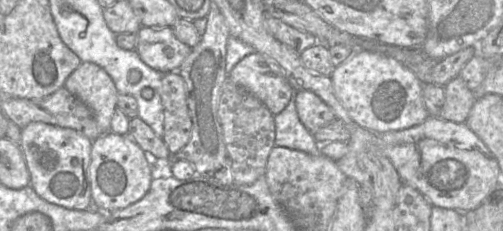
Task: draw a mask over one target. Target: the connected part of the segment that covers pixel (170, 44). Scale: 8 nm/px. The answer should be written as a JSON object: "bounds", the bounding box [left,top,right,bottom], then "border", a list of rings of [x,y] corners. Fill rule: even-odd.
{"bounds":[135,26,191,74],"border":[[[141,26],[135,51],[140,59],[162,74],[179,69],[191,48],[179,41],[171,27],[150,28]]]}

